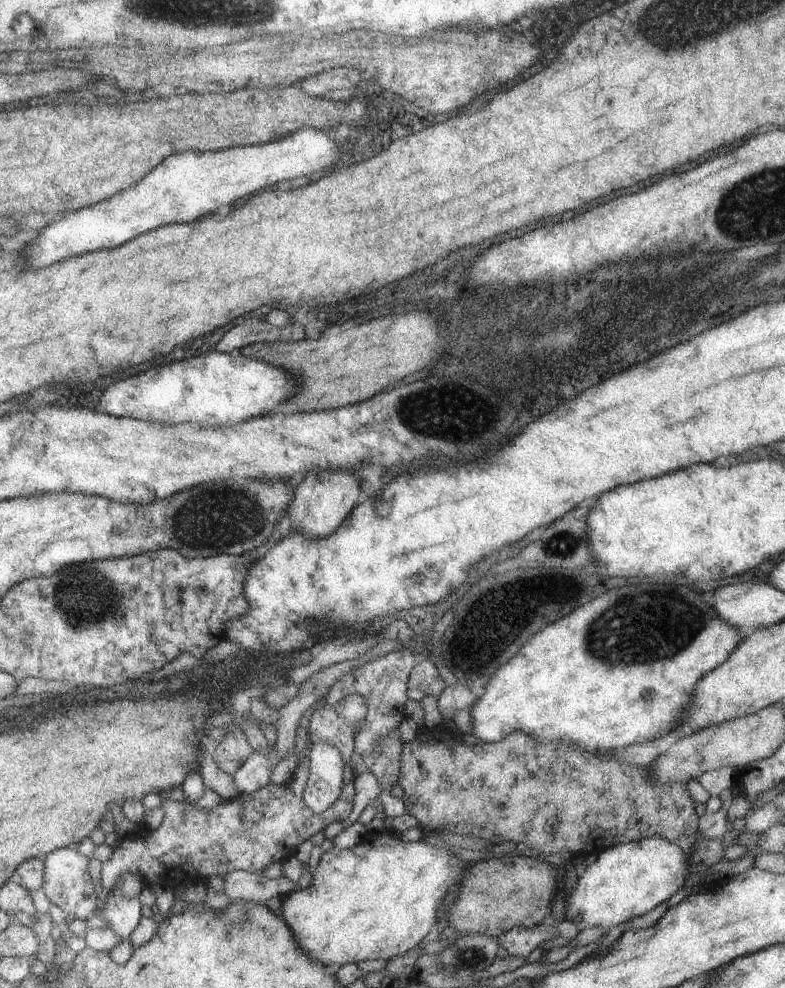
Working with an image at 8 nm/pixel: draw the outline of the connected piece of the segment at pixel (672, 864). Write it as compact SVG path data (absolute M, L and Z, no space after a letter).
M649 837L605 848L595 856L595 860L590 866L586 866L583 874L577 877L573 892L567 896L567 901L564 903L564 920L575 924L579 931L590 926L601 926L608 930L629 918L634 919L649 912L649 909L666 901L683 887L683 882L689 874L686 864L687 857L687 851L681 851L674 842L669 842L661 837Z

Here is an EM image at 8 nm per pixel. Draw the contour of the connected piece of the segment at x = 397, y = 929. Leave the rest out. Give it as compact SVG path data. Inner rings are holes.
M367 831L366 836L352 848L327 849L310 872L310 885L304 891L294 891L280 897L280 917L289 929L296 948L325 968L377 958L388 960L401 957L425 940L424 936L429 934L431 925L439 915L445 892L451 884L460 882L469 866L452 856L449 849L451 847L427 846L420 839L404 842L398 835L379 835L377 831Z

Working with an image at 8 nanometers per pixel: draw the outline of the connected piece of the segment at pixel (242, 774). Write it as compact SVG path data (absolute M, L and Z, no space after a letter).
M268 744L267 752L253 751L249 758L234 772L232 779L239 793L251 794L269 784L271 771L280 758L274 744Z

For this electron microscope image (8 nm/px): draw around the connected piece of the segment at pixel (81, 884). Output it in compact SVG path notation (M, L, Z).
M59 847L42 858L45 864L45 878L40 888L45 896L73 920L85 921L97 910L97 897L87 869L88 858L80 855L73 847Z

